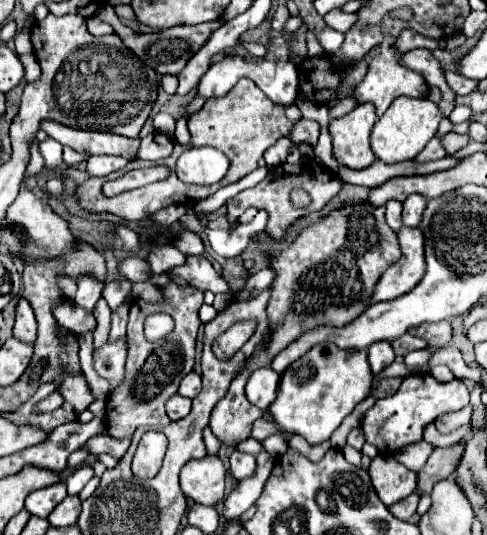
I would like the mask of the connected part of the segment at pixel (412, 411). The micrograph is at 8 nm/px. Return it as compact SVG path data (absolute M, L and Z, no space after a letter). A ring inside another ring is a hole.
M426 373L426 377L410 375L402 381L400 389L392 397L376 401L374 407L366 411L362 419L362 431L366 441L376 445L380 453L394 453L404 445L418 443L428 423L436 421L446 411L458 411L464 405L468 405L468 389L460 379L438 383L430 373Z

